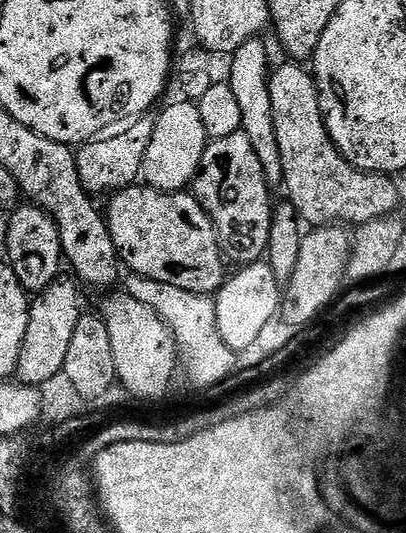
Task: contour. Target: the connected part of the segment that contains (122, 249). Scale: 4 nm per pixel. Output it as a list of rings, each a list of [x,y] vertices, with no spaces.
[[[133,185],[113,195],[108,211],[106,207],[108,228],[123,262],[128,262],[135,274],[199,295],[219,292],[226,282],[226,259],[216,227],[195,194],[165,193],[147,185]]]

